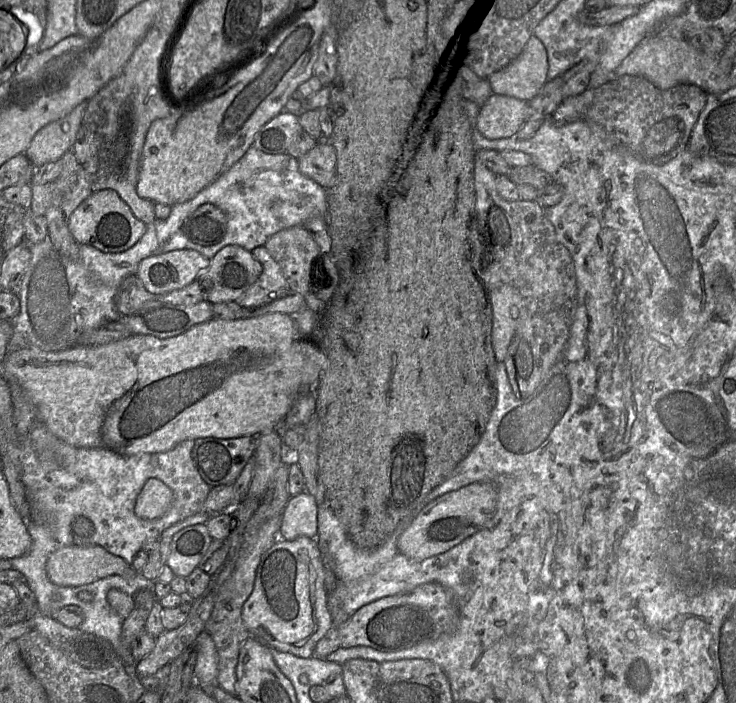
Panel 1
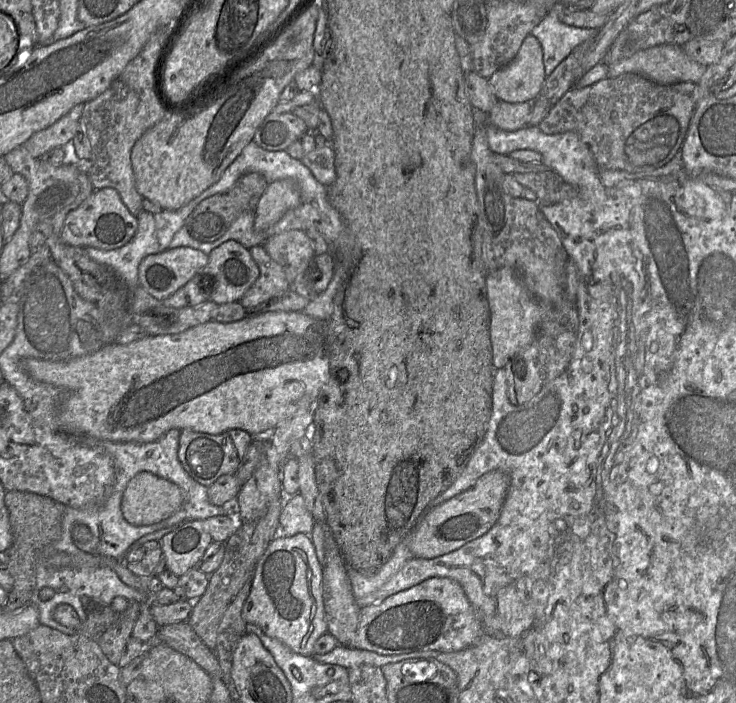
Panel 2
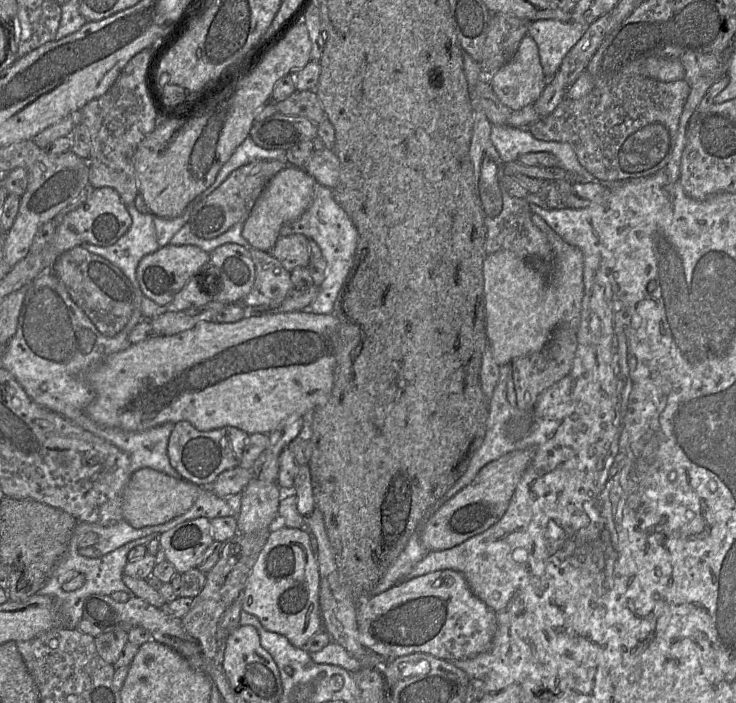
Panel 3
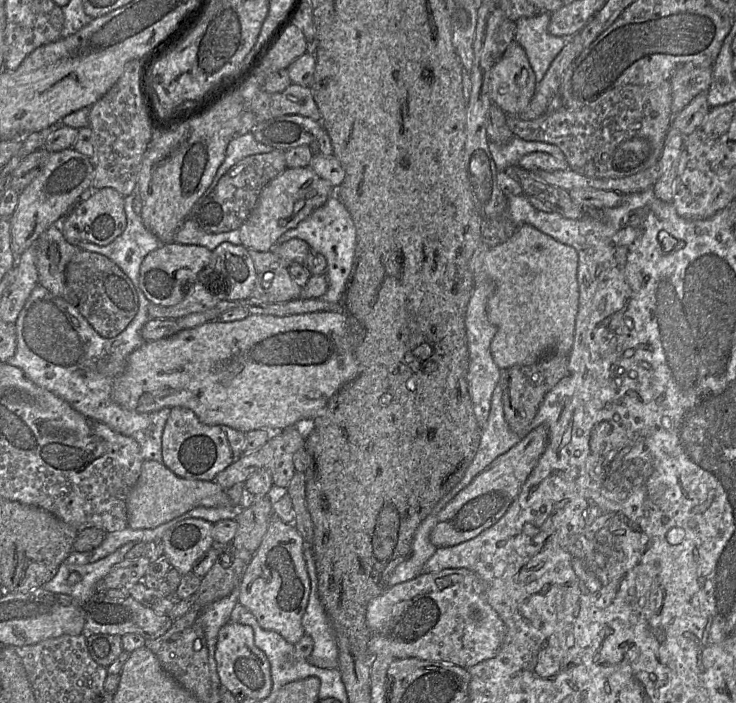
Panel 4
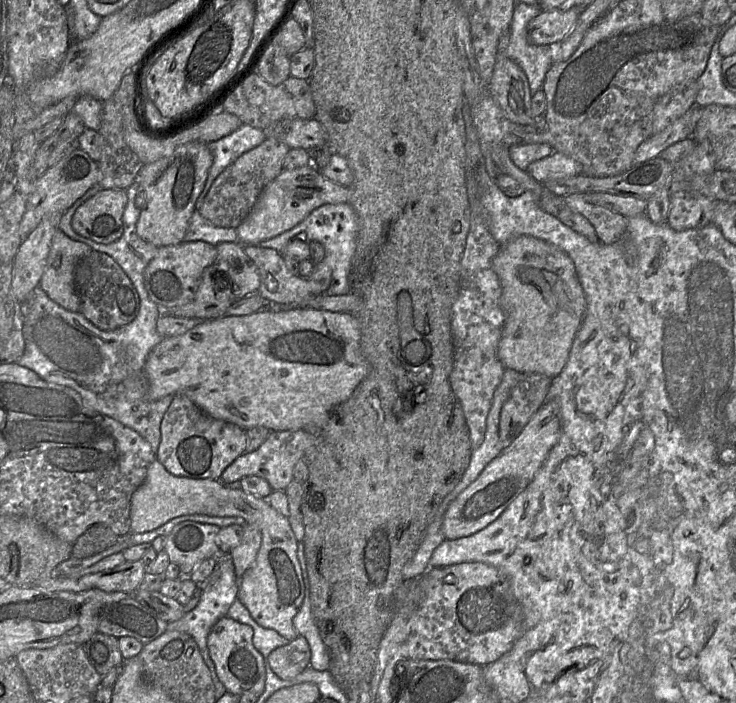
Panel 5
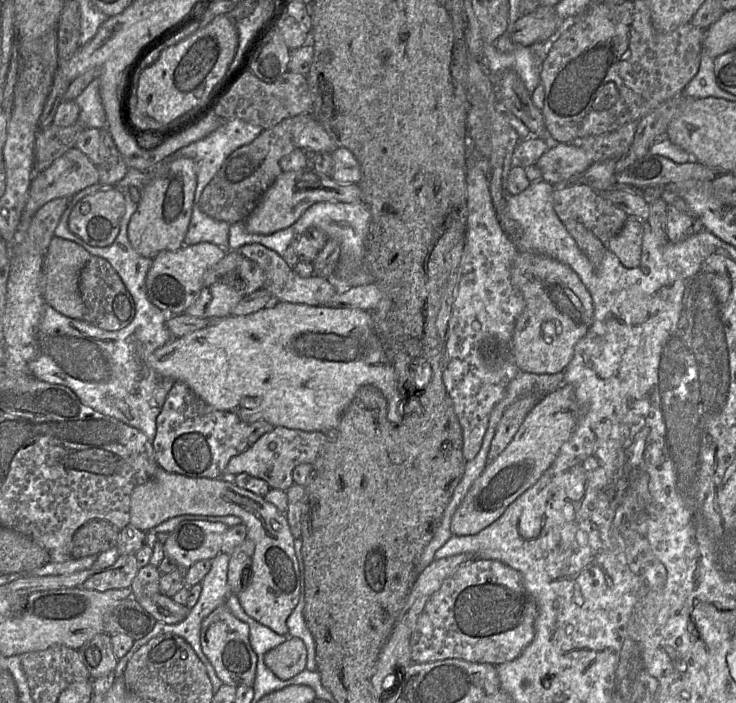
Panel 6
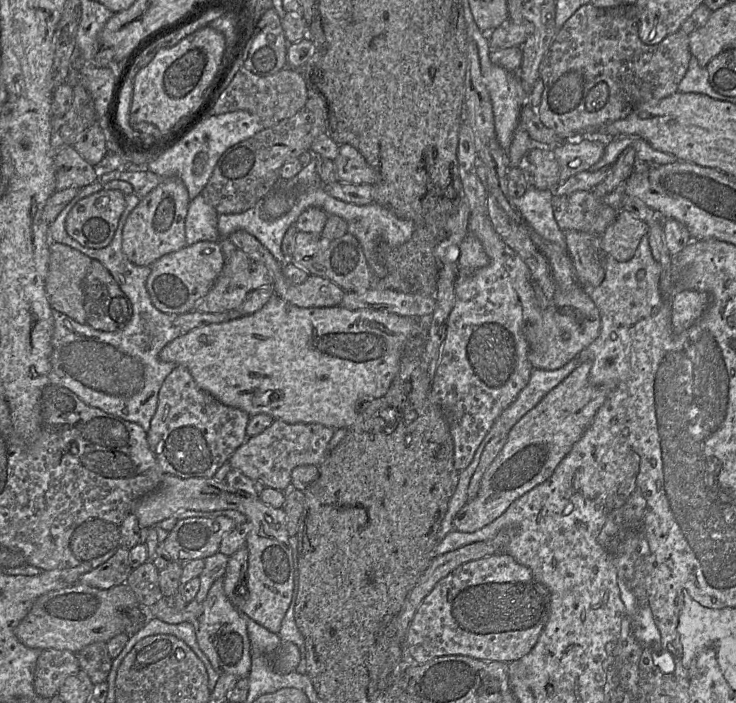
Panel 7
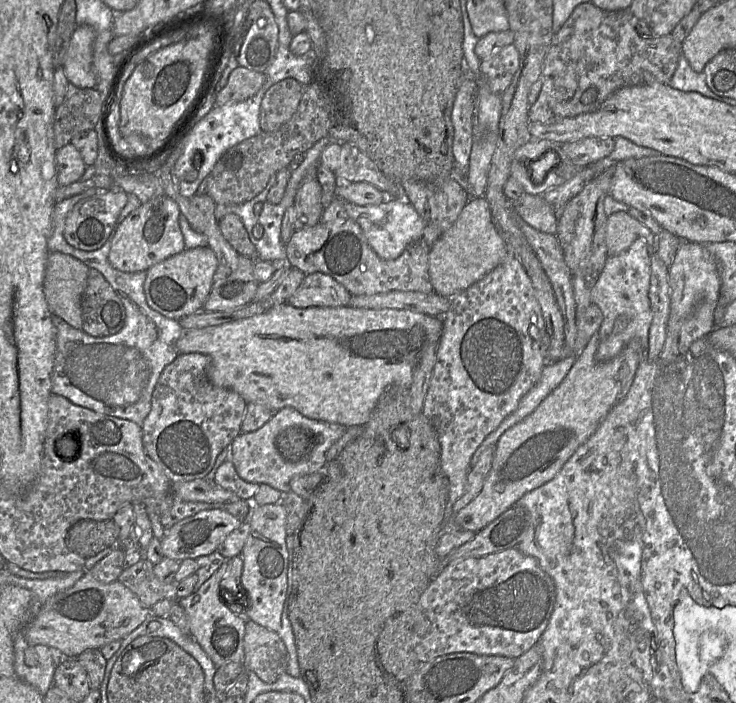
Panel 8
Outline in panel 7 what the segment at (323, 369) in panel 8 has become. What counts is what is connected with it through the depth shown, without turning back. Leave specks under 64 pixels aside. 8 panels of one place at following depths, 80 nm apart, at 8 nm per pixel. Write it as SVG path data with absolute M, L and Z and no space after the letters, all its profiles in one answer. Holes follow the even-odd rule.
M277 295L253 314L234 318L222 323L195 328L189 332L183 332L167 344L159 353L159 359L164 362L174 363L176 366L185 367L193 377L196 384L204 391L212 395L224 405L240 409L249 416L267 414L274 420L281 420L288 424L314 423L321 424L332 429L348 429L357 420L359 407L362 402L376 400L386 394L392 381L400 369L400 361L404 346L417 335L421 329L426 332L426 340L431 316L412 318L400 316L382 310L349 310L341 306L301 308L293 305Z

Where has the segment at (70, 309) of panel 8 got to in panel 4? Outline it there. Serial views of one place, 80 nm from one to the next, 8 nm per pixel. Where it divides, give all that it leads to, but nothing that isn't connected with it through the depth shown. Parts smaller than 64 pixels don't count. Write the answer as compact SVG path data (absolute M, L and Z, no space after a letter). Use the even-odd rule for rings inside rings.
M53 224L39 236L35 249L38 284L53 295L68 300L65 269L80 248L68 243Z

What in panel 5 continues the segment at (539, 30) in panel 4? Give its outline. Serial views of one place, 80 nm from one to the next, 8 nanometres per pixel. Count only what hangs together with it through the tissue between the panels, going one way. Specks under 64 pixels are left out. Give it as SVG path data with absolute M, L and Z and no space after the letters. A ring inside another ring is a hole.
M516 2L509 28L509 45L504 51L498 52L497 58L507 57L520 66L533 95L543 89L546 73L554 62L554 51L558 45L535 45L528 40L528 23L541 11L539 7Z

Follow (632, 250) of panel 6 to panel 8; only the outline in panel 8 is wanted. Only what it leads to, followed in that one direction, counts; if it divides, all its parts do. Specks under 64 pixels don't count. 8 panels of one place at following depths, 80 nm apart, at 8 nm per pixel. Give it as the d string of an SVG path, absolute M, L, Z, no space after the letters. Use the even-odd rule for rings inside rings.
M625 211L614 213L608 217L606 225L608 257L621 254L638 238L644 238L646 241L650 257L656 240L650 229Z

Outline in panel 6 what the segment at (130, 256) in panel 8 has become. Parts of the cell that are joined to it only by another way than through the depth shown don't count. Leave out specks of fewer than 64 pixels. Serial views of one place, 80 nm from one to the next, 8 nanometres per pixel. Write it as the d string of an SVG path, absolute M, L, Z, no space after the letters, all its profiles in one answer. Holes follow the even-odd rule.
M173 156L150 172L149 183L141 190L141 200L128 224L128 239L142 257L153 259L162 251L177 250L184 245L196 189L196 164L193 159Z

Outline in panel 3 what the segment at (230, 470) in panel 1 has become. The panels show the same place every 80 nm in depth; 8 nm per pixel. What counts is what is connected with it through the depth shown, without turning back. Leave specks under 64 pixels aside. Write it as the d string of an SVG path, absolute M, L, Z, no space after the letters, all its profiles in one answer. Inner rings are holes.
M187 421L174 424L167 446L171 466L181 478L200 487L209 487L223 471L239 466L248 434L238 428L226 426L200 431Z

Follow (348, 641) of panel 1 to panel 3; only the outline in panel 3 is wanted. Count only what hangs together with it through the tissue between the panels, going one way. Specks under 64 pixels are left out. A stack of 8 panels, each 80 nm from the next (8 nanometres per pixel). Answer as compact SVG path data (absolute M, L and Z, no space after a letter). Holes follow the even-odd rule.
M436 571L402 580L378 595L360 599L357 609L360 644L384 659L422 653L445 661L487 651L497 628L495 612L469 588L462 574Z

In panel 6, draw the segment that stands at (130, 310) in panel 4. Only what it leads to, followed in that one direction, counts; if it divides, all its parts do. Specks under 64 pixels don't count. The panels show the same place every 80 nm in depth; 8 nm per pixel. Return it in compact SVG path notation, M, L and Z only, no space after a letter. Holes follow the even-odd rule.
M91 255L81 270L78 285L84 305L84 321L106 331L117 331L131 323L135 316L134 300L107 260Z

